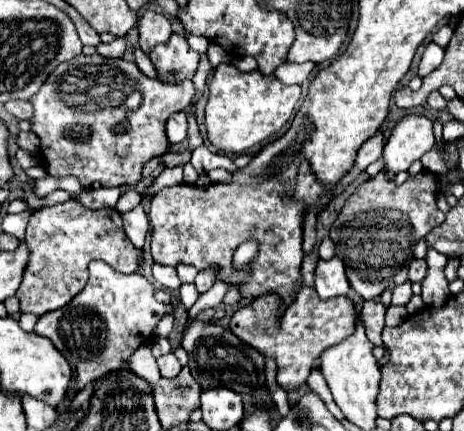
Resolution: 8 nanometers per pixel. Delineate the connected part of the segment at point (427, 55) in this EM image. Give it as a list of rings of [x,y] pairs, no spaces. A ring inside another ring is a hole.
[[[429,42],[425,46],[425,52],[421,56],[421,62],[419,62],[419,76],[427,76],[431,70],[435,70],[443,60],[443,48],[437,46],[435,42]]]

